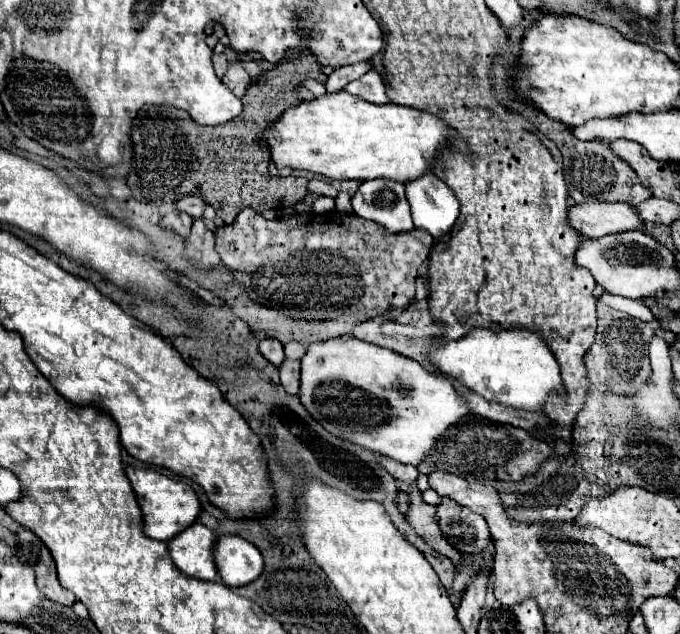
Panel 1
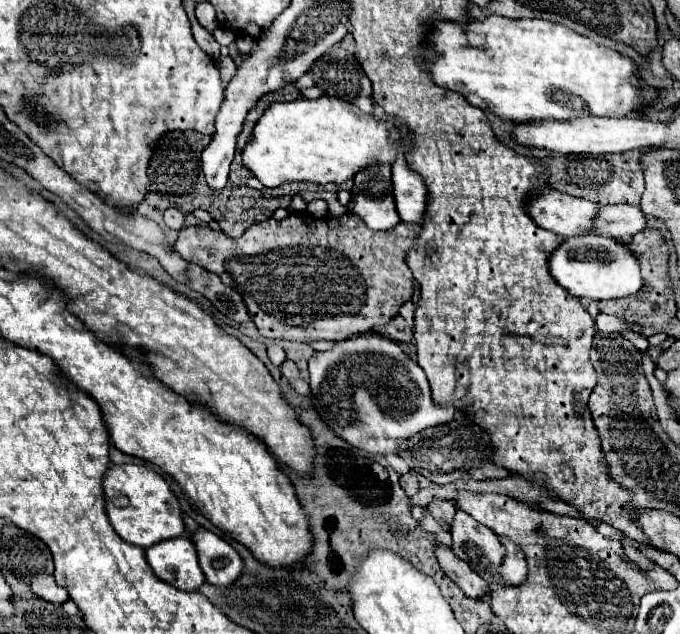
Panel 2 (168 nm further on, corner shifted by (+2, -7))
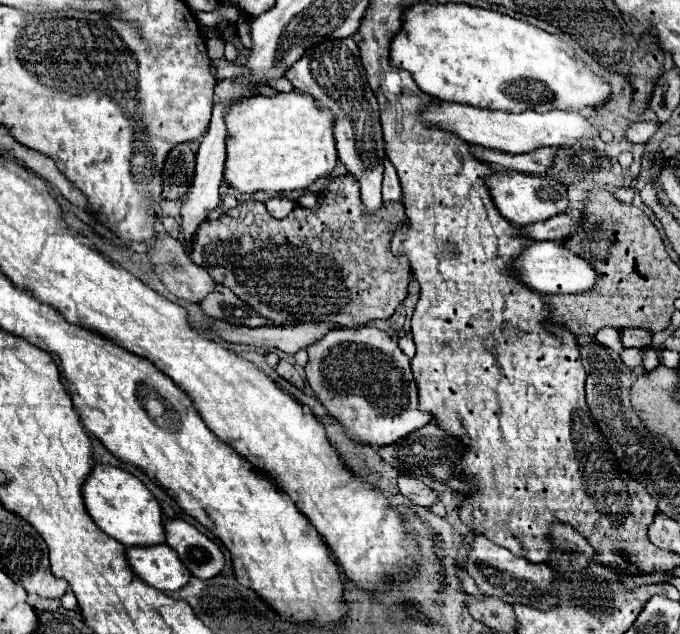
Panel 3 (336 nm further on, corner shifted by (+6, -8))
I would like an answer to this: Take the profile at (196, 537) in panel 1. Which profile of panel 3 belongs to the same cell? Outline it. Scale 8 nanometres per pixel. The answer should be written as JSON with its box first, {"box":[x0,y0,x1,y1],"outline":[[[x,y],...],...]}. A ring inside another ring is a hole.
{"box":[126,543,190,591],"outline":[[[166,543],[152,547],[130,547],[126,549],[126,557],[130,569],[154,589],[176,591],[190,579],[190,571]]]}

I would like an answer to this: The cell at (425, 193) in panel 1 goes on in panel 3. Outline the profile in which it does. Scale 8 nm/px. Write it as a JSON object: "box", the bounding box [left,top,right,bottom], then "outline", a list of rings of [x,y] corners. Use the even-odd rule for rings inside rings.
{"box":[382,158,402,202],"outline":[[[388,158],[384,159],[384,175],[382,181],[382,200],[386,202],[402,202],[402,187],[400,187],[400,179],[396,175],[396,169],[394,165],[388,161]]]}

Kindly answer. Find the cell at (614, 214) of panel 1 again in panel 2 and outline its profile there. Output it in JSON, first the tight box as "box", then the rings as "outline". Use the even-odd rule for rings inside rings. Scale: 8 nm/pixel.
{"box":[528,190,600,238],"outline":[[[558,190],[532,194],[528,206],[528,212],[534,216],[536,222],[540,222],[542,228],[564,238],[592,234],[598,210],[600,206],[596,202],[568,196]]]}

